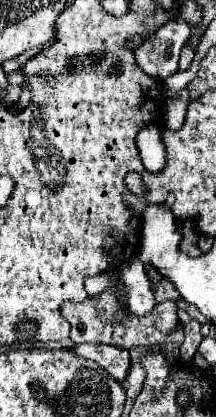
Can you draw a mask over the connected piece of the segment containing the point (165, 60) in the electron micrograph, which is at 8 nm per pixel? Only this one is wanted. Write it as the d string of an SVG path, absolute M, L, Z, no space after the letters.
M176 17L172 23L166 23L152 37L148 37L140 49L135 51L138 65L144 73L166 79L178 71L180 49L190 37L190 27L184 19Z

